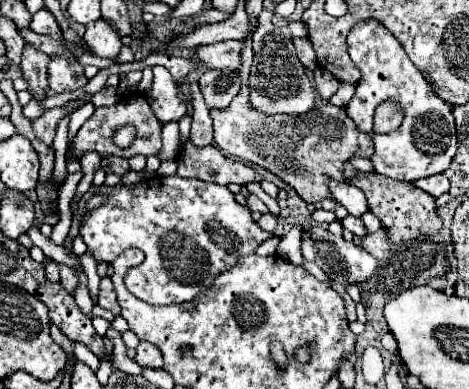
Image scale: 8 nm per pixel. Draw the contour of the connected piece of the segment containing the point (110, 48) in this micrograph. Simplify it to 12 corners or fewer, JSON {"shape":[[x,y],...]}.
{"shape":[[104,20],[86,26],[84,46],[94,56],[116,58],[122,42]]}

